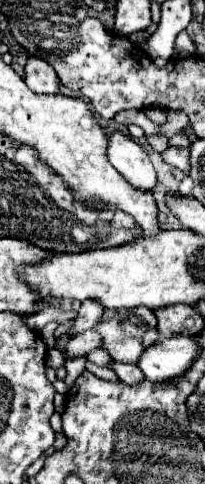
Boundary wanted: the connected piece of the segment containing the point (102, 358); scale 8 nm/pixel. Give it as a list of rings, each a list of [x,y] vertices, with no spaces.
[[[101,348],[92,350],[87,355],[87,359],[90,360],[90,362],[94,362],[94,364],[98,364],[98,366],[110,366],[110,362],[112,362],[112,358],[108,356],[108,352]]]

